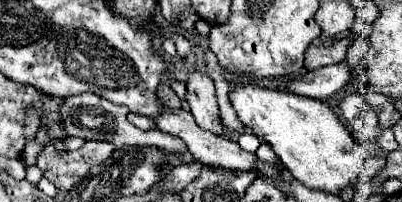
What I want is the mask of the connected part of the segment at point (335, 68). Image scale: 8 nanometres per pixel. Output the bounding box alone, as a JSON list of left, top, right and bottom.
[289,61,351,99]

